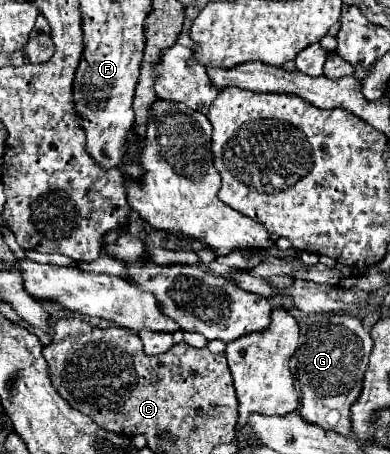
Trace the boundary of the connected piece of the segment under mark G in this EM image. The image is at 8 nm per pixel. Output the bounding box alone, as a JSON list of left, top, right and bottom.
[295,311,373,437]

